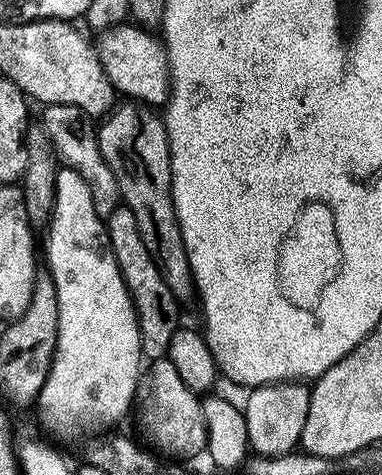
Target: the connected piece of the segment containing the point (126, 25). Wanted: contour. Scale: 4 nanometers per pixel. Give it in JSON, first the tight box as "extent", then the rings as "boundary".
{"extent":[94,21,172,109],"boundary":[[[125,21],[118,27],[109,27],[107,31],[99,32],[94,46],[106,77],[121,96],[139,101],[149,108],[160,109],[168,102],[172,78],[168,68],[168,53],[164,50],[163,42],[152,35],[155,34],[151,30]]]}

